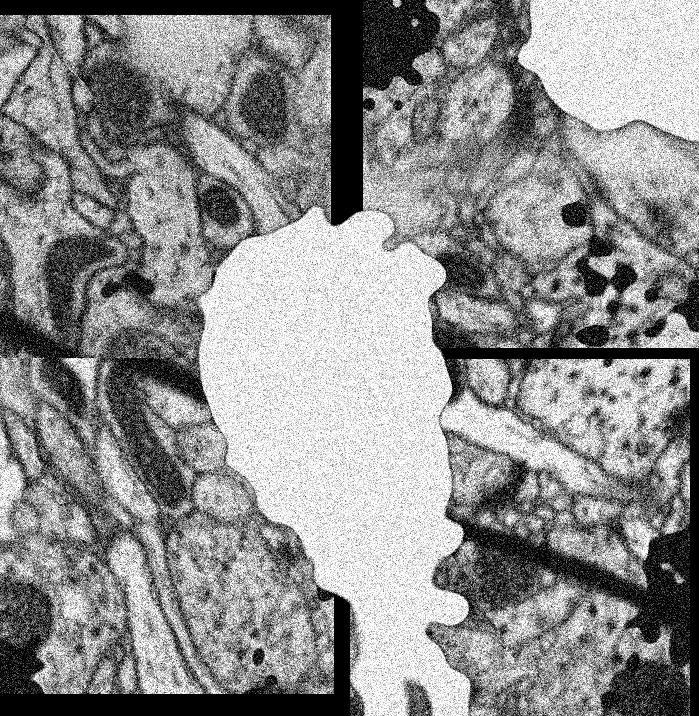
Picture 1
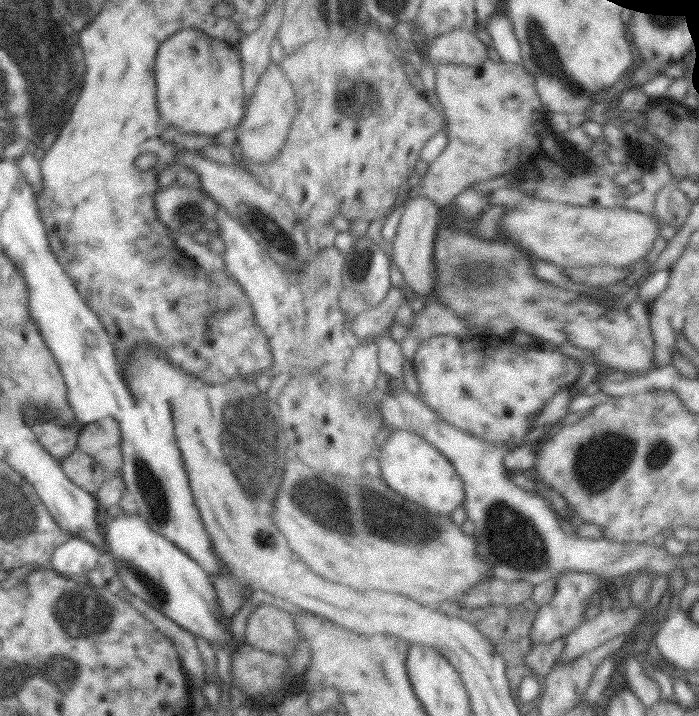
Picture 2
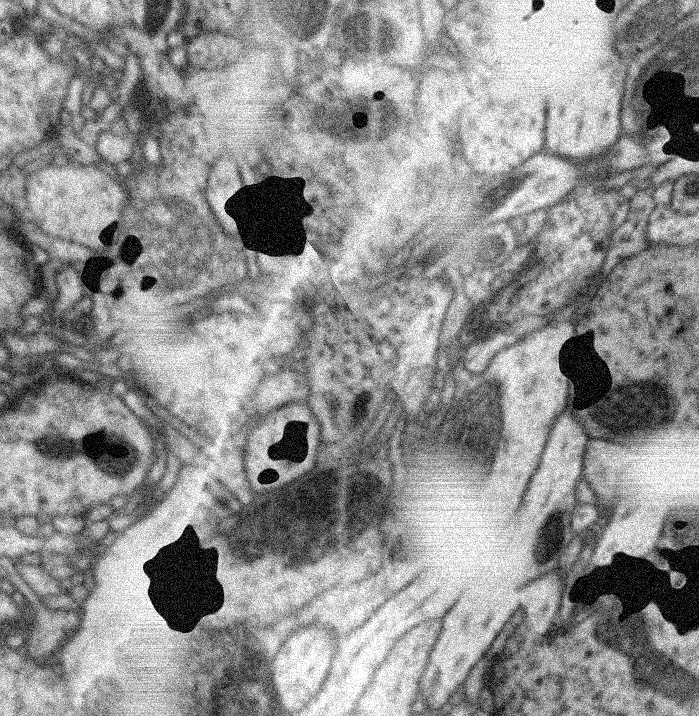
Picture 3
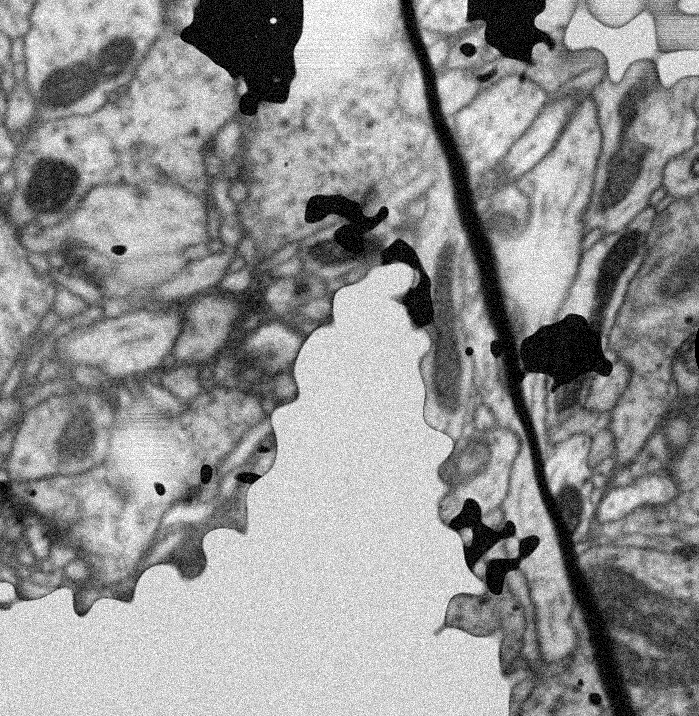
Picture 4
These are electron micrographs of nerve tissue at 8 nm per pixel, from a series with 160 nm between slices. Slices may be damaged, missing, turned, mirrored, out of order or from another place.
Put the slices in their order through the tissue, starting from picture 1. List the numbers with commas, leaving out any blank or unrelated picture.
1, 4, 2, 3

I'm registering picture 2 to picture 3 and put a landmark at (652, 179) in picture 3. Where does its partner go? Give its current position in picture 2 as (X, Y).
(29, 141)

